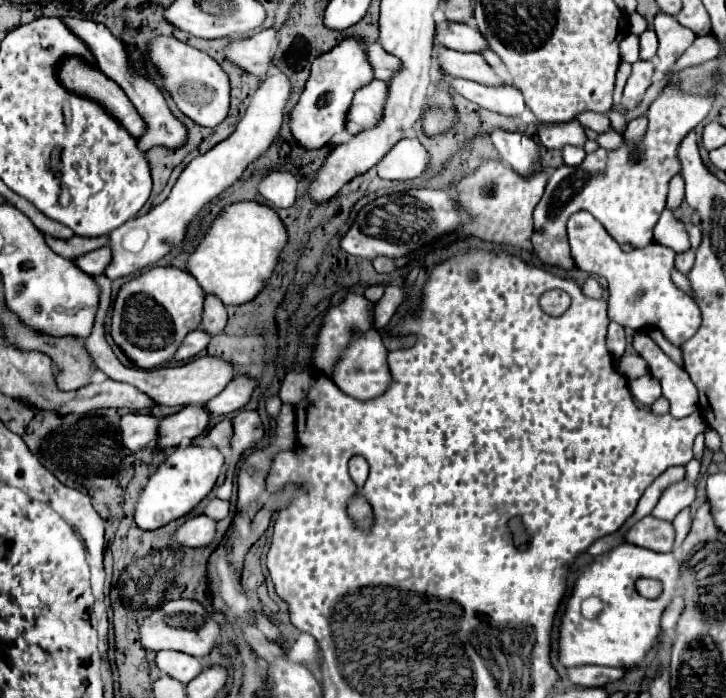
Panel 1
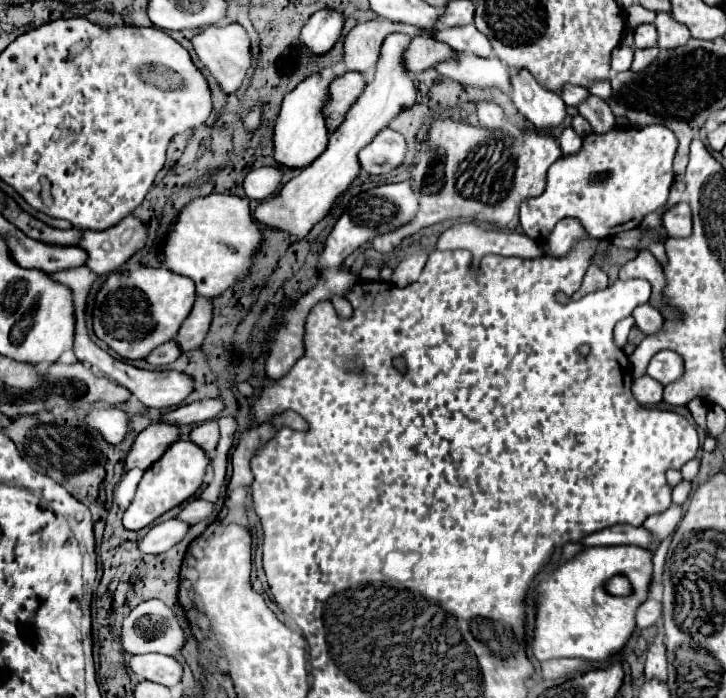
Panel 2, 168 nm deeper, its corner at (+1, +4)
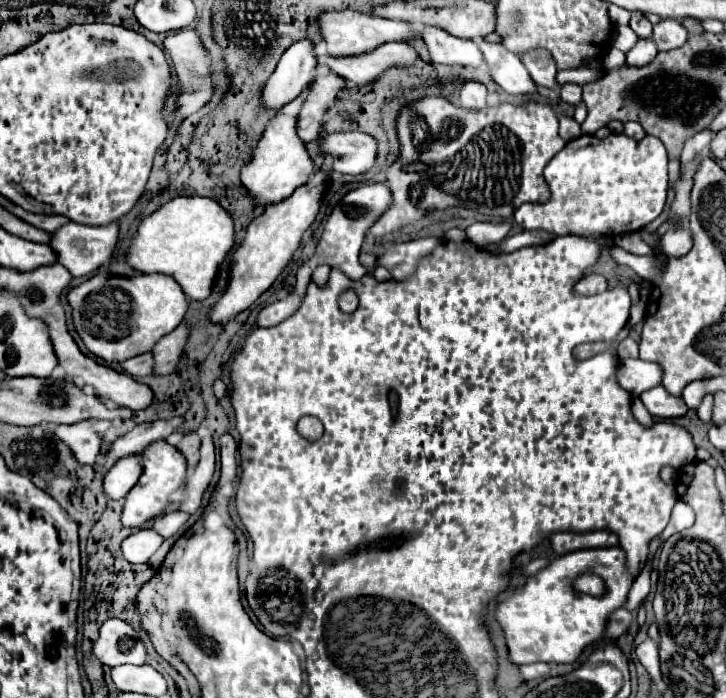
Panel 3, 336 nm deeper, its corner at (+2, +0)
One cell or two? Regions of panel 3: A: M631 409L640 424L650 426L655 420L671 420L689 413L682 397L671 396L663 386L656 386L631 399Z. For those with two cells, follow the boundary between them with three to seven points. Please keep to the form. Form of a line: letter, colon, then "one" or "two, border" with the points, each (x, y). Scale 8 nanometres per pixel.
A: two, border (639, 397), (647, 411), (656, 419)

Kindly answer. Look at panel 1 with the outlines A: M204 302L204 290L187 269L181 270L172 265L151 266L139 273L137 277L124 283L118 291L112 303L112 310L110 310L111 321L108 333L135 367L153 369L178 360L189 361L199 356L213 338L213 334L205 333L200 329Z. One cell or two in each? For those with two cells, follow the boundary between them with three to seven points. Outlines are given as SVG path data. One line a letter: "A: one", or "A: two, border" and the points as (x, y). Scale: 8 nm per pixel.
A: two, border (199, 328), (190, 331), (183, 338), (173, 356), (173, 361)

